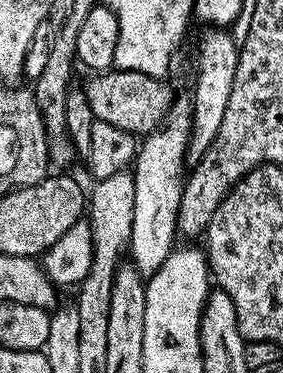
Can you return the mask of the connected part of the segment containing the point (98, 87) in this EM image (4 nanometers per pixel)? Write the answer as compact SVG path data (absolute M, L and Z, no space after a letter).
M114 68L96 73L92 78L95 79L86 83L85 89L96 122L113 124L132 136L146 136L158 130L171 112L171 90L163 78L154 78L145 72Z

